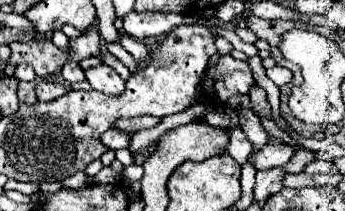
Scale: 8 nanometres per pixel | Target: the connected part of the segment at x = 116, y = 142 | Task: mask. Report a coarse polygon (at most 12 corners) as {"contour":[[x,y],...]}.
{"contour":[[118,129],[102,133],[102,145],[112,151],[128,147],[130,137]]}

